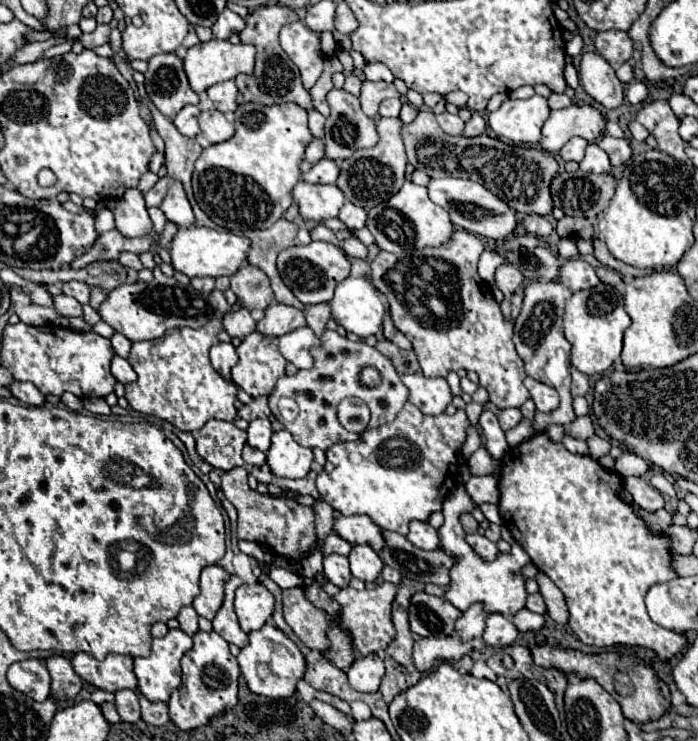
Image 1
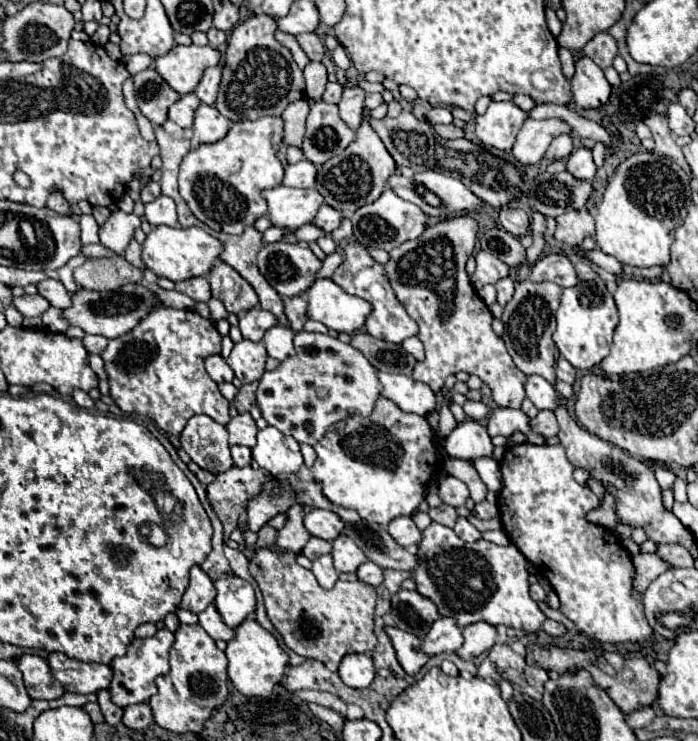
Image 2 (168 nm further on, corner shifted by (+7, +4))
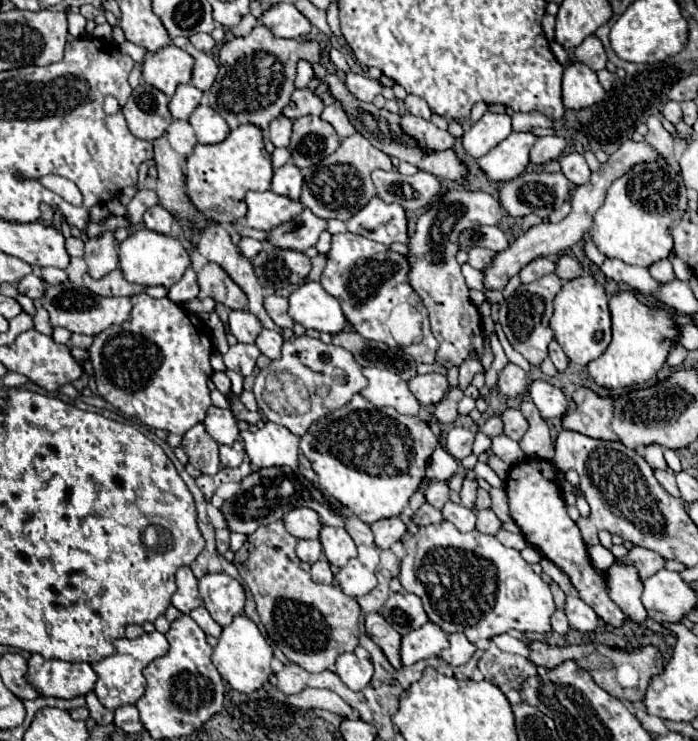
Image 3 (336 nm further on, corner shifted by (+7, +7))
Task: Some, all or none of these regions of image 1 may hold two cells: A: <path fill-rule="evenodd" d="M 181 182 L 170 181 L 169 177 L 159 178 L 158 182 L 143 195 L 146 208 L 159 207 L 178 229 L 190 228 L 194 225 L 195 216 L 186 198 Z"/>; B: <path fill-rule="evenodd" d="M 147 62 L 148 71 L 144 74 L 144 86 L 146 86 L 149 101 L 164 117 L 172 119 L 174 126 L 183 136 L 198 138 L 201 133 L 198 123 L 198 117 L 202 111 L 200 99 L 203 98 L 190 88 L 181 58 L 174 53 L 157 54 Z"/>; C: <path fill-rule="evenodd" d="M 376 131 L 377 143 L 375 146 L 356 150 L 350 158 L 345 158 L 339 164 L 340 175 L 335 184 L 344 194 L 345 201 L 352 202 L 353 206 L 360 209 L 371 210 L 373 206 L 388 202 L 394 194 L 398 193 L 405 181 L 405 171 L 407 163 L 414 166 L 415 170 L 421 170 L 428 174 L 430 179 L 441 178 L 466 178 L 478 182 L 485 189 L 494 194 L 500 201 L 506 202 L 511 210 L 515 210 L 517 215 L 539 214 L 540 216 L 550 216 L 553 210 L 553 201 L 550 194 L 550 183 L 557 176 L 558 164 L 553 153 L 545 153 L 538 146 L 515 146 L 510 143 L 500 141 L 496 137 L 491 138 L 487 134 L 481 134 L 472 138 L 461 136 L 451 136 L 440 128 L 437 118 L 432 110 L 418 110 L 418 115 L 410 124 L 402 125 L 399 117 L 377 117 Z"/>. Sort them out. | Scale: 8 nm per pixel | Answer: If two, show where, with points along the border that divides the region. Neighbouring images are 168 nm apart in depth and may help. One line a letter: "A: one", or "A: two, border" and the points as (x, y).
A: two, border (171, 181), (165, 194), (159, 206)
B: two, border (199, 105), (184, 105), (171, 118)
C: two, border (403, 125), (399, 129), (399, 134), (403, 142), (407, 162)

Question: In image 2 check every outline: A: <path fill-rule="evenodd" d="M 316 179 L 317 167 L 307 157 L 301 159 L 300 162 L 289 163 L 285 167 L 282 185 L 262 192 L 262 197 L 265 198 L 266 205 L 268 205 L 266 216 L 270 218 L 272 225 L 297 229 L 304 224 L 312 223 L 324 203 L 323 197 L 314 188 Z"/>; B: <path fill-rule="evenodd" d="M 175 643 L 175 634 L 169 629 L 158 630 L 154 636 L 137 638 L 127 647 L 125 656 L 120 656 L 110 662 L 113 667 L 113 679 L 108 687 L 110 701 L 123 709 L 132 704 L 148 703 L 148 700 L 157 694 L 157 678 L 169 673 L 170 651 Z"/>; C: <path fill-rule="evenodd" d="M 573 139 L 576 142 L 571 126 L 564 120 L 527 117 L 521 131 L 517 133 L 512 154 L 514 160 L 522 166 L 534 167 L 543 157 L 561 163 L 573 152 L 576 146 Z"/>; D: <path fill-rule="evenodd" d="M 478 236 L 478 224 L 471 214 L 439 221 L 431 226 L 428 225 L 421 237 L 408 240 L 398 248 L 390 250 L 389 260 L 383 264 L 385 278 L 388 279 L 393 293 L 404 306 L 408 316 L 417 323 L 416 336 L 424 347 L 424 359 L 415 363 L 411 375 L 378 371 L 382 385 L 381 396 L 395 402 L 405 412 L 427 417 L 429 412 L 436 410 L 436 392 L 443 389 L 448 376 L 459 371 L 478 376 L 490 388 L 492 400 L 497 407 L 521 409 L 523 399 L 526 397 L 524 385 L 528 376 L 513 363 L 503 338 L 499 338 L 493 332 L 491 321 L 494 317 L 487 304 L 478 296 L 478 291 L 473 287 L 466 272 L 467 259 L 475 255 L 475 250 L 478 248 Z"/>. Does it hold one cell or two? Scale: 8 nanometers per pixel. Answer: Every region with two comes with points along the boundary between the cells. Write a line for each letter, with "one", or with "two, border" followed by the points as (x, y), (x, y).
A: two, border (282, 185), (298, 187), (313, 187)
B: one
C: two, border (572, 135), (568, 133), (557, 135), (549, 143), (545, 150), (545, 156)
D: two, border (409, 375), (418, 381), (423, 381), (435, 392)

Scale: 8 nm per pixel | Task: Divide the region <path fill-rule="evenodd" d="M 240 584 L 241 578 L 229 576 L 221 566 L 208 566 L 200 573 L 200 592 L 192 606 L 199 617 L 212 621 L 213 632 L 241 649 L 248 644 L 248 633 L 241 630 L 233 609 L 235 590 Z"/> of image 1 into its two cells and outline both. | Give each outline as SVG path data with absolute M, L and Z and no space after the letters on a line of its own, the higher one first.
M218 565L208 566L202 570L199 578L200 592L192 601L199 617L213 620L224 601L224 586L228 578L228 572Z
M232 575L228 578L224 586L224 601L220 610L214 615L212 627L213 632L222 636L228 644L234 644L241 649L248 644L248 633L241 630L233 609L235 590L240 584L243 584L243 580L238 576Z

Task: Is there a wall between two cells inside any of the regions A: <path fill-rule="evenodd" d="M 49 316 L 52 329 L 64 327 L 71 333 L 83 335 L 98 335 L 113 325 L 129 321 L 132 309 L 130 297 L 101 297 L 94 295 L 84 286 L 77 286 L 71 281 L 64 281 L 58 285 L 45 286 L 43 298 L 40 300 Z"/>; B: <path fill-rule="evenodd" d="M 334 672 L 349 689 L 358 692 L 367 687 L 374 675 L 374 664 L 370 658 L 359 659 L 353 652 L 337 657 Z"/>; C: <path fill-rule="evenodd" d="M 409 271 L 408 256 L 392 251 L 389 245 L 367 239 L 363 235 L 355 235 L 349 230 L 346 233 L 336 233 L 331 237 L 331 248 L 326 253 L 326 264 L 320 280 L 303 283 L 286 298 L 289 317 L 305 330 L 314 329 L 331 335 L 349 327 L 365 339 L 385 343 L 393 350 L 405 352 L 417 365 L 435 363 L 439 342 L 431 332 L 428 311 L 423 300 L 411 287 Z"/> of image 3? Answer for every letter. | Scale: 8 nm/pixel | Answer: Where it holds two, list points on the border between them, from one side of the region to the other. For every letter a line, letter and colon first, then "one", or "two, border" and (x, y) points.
A: one
B: one
C: two, border (317, 282), (339, 303), (342, 314), (349, 326)

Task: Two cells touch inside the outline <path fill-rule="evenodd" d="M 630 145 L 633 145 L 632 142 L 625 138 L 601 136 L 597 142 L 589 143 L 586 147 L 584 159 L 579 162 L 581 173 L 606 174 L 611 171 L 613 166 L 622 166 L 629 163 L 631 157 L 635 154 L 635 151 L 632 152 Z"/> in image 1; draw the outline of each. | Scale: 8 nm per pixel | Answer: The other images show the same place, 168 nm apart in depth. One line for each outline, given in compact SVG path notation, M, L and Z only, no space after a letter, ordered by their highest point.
M603 135L596 143L608 154L611 166L625 165L631 161L631 157L635 154L635 151L632 152L632 148L630 148L630 145L633 145L632 142L625 138Z
M596 142L589 143L585 150L584 159L579 162L581 173L606 174L611 171L608 154L598 147Z

